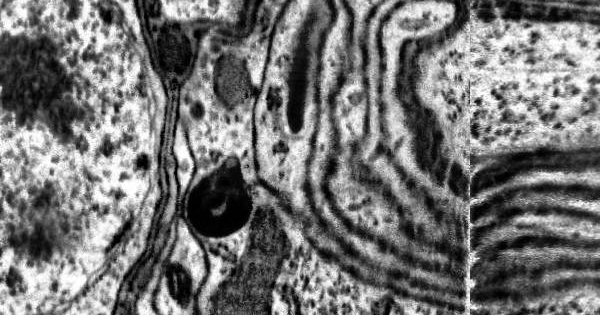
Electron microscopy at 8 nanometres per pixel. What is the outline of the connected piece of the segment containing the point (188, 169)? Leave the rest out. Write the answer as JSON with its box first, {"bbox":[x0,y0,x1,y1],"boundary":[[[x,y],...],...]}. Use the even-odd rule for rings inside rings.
{"bbox":[174,119,194,197],"boundary":[[[178,119],[176,123],[176,135],[174,135],[174,157],[178,163],[176,175],[178,175],[178,183],[180,183],[180,197],[184,197],[184,193],[188,191],[188,185],[192,181],[192,173],[194,173],[194,157],[190,153],[188,141],[186,141],[186,129],[184,123]]]}

